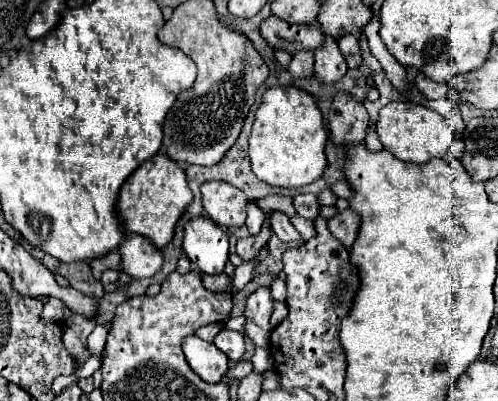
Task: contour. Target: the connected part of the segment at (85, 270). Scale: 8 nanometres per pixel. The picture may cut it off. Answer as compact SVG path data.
M17 234L17 240L21 240L21 242L25 244L25 248L27 248L41 264L45 264L53 274L63 274L63 276L69 280L71 288L75 288L75 290L79 290L79 292L83 292L83 294L87 294L87 296L93 296L93 298L97 298L97 300L105 294L101 282L99 282L97 278L93 278L91 268L89 268L87 262L81 262L81 260L79 260L79 262L75 262L75 264L63 264L61 260L55 260L53 256L47 256L43 250L31 248L31 244L27 244L27 242L23 240L23 236L19 236L19 234Z

